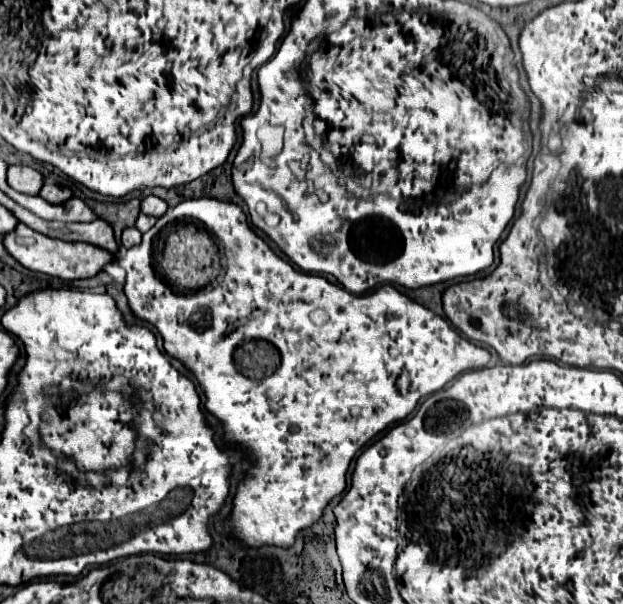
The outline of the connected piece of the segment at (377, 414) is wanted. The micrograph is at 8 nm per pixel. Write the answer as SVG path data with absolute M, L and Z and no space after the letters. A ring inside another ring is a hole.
M202 197L202 199L188 199L188 201L182 201L180 205L176 205L174 209L170 209L164 217L158 219L158 223L142 237L142 245L140 249L134 247L134 249L128 249L124 253L124 257L118 259L118 265L122 269L126 269L126 285L124 285L124 293L130 301L130 307L134 311L134 315L138 315L140 319L152 323L162 339L164 339L164 349L182 359L188 369L196 375L196 379L200 381L202 385L202 391L206 395L206 409L218 417L224 425L224 439L230 441L230 443L238 443L242 445L242 449L248 449L252 451L252 457L256 461L254 469L252 469L252 477L238 487L238 493L234 497L234 511L232 511L232 517L228 523L224 523L220 527L222 533L230 533L234 537L238 537L244 545L250 545L250 547L260 547L260 545L278 545L278 547L290 547L294 543L294 535L300 531L300 529L306 529L310 527L314 521L318 521L318 517L322 515L322 509L326 507L326 503L337 495L340 495L344 489L346 489L346 471L350 467L350 461L356 457L356 453L370 441L374 439L380 431L384 431L388 425L396 423L396 421L402 421L406 419L416 403L426 397L426 395L432 395L436 391L440 391L442 387L446 387L454 377L458 377L460 373L464 371L470 371L470 369L480 369L480 367L486 367L490 363L490 353L480 347L480 345L474 345L472 341L460 337L460 333L456 333L452 327L448 327L448 321L442 319L440 315L434 315L432 311L428 311L426 307L422 307L420 303L408 299L406 295L402 295L400 291L396 291L392 285L382 285L378 287L374 293L370 295L350 295L346 289L338 287L338 285L332 285L328 283L324 277L320 275L310 275L310 273L304 273L304 271L298 271L294 269L290 263L282 261L268 245L262 237L258 237L250 227L248 227L248 221L246 221L246 215L244 211L234 205L234 203L226 203L226 201L218 201L218 199L210 199L210 197ZM182 217L190 217L190 219L198 219L204 227L208 227L216 237L218 241L224 245L224 255L228 259L226 263L226 273L224 273L224 279L220 283L216 283L214 287L208 285L196 293L190 293L190 295L182 295L182 293L172 293L172 289L162 283L158 277L156 277L156 271L152 267L152 253L150 253L150 247L144 247L144 245L150 245L152 239L158 235L160 227L166 227L168 223L174 223L176 219L182 219ZM402 371L408 371L408 377L410 377L410 387L408 387L408 393L402 395L398 389L396 389L396 381L400 377Z

